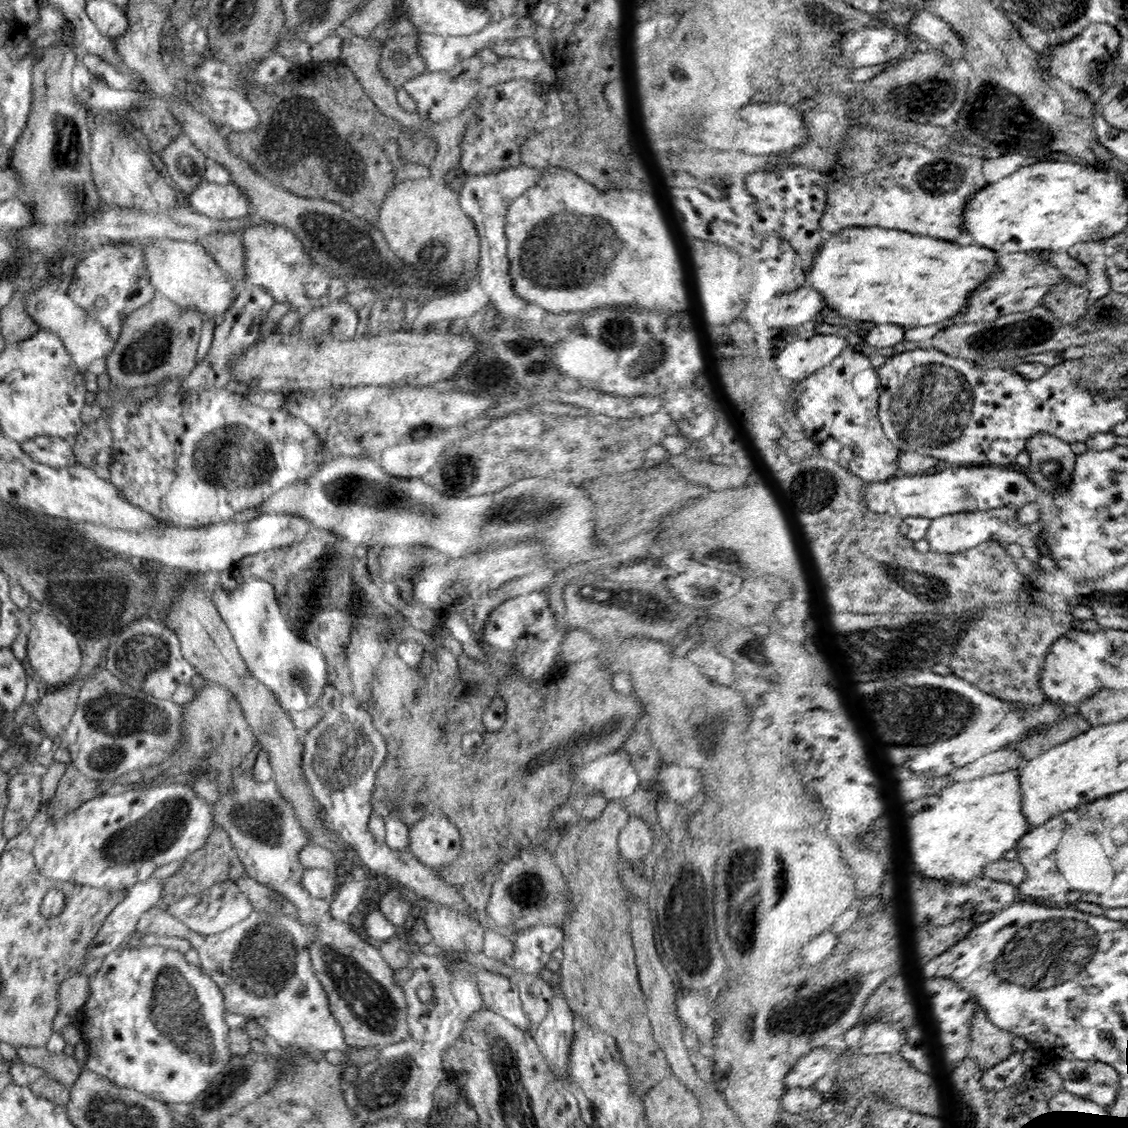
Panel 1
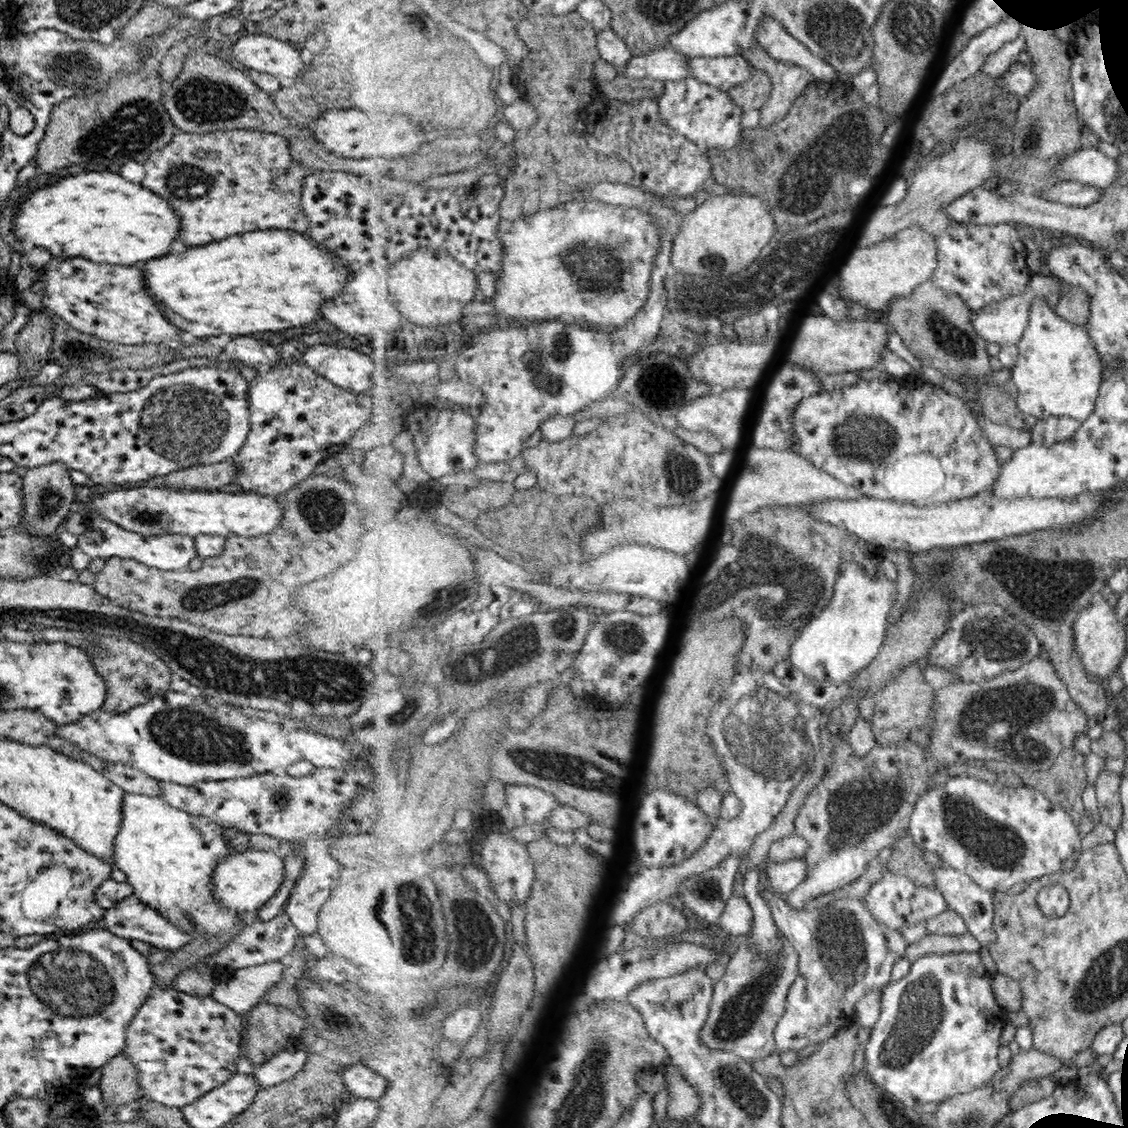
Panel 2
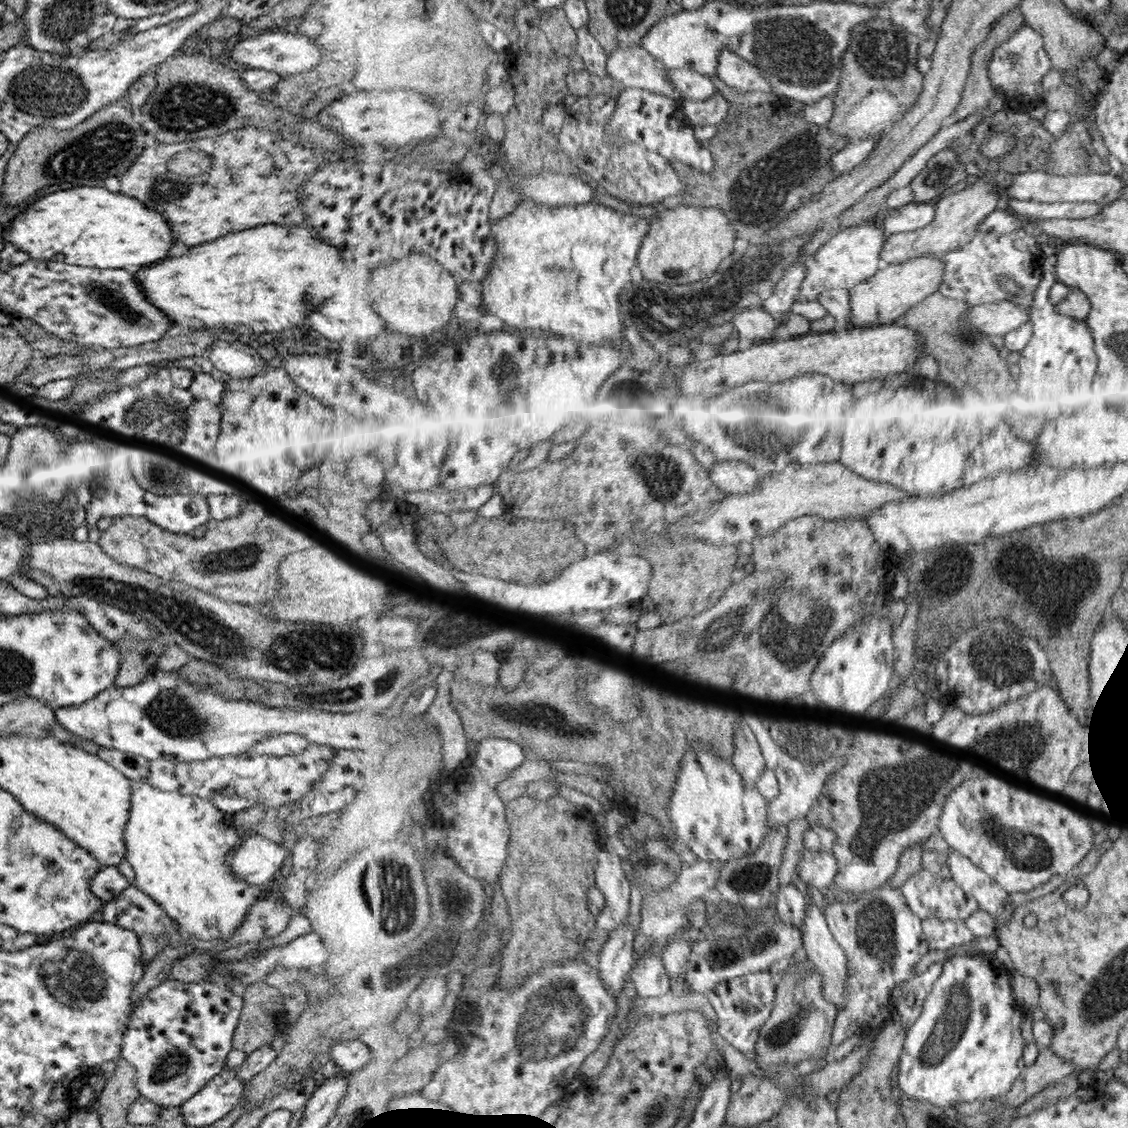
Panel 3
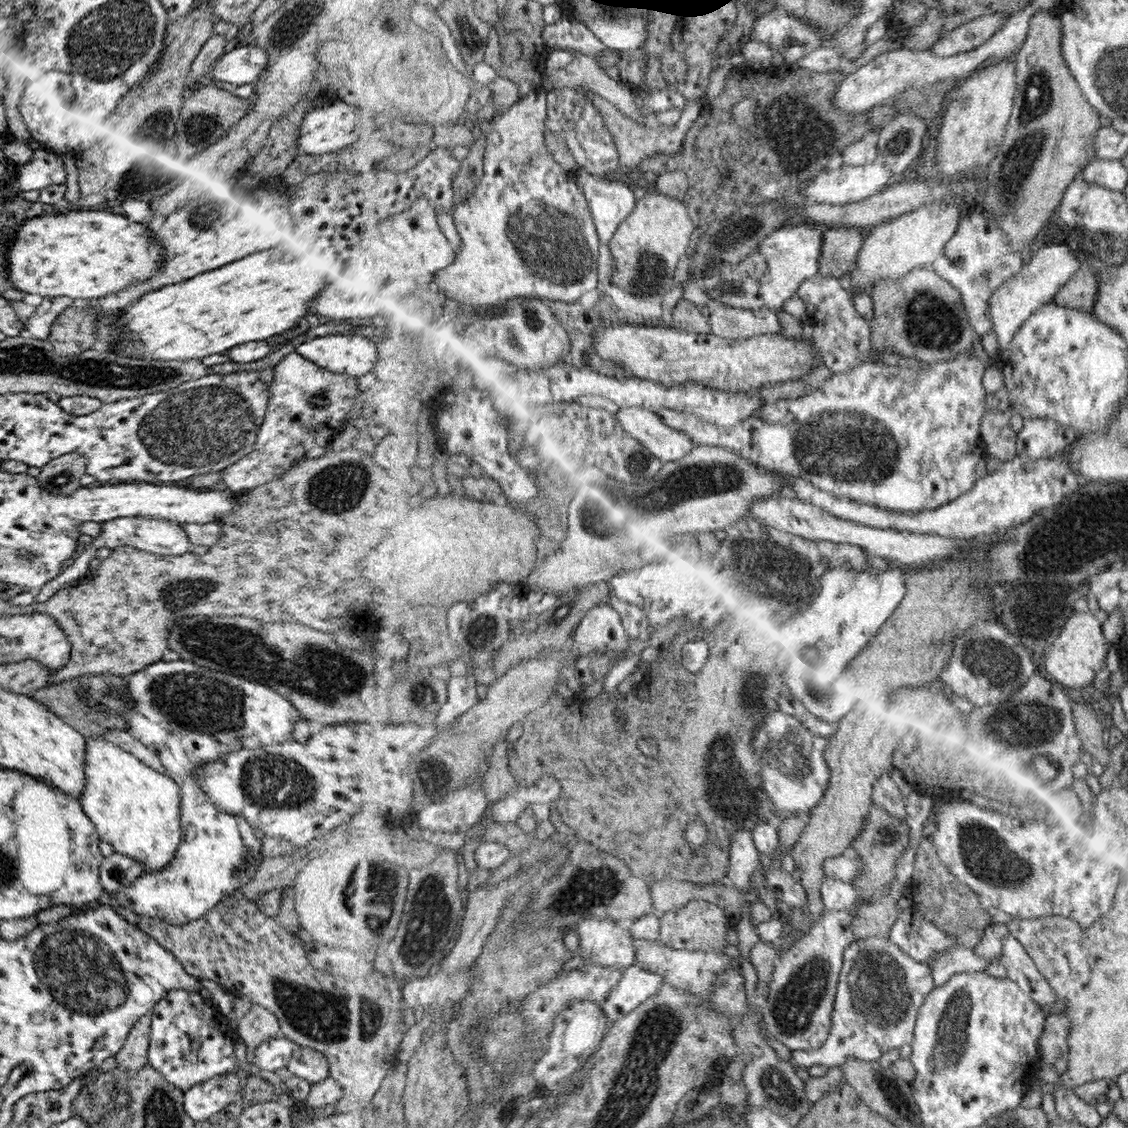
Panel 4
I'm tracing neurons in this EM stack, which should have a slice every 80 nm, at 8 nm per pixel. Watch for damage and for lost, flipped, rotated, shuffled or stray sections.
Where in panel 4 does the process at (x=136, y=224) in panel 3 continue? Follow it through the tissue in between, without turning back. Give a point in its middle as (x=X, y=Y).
(x=86, y=255)

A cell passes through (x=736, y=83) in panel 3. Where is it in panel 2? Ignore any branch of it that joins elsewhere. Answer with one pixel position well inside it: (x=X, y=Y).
(x=783, y=46)

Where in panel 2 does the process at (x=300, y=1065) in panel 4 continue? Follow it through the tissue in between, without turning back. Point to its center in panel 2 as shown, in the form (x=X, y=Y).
(x=363, y=1083)

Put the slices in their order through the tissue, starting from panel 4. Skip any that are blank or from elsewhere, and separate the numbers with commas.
4, 1, 2, 3

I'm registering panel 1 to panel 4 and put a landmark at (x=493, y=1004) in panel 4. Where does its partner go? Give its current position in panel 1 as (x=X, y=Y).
(x=622, y=1022)

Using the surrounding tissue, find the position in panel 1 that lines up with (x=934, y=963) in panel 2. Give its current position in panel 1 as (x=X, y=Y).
(x=164, y=963)

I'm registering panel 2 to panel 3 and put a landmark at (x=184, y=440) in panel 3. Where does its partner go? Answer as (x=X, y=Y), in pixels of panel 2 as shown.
(x=213, y=439)

